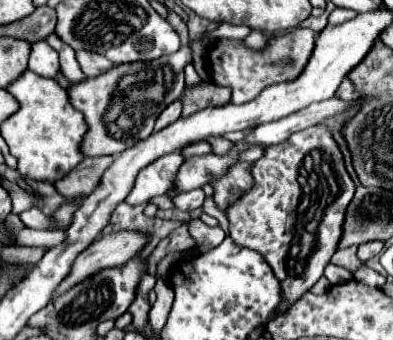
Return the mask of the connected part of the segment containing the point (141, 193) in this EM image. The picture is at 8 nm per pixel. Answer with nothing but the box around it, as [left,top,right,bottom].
[125,154,185,204]

